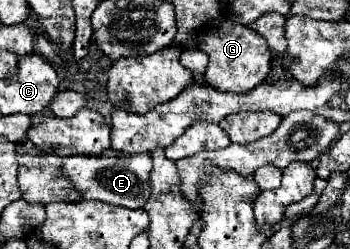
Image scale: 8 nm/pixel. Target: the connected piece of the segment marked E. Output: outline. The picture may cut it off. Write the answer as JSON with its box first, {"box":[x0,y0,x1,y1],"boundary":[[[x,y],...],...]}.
{"box":[63,149,151,209],"boundary":[[[107,149],[103,155],[73,155],[73,157],[63,157],[63,173],[73,181],[79,191],[83,191],[83,199],[95,199],[103,201],[109,205],[125,207],[125,209],[143,209],[149,195],[151,195],[151,153],[139,153],[139,155],[123,155]]]}

